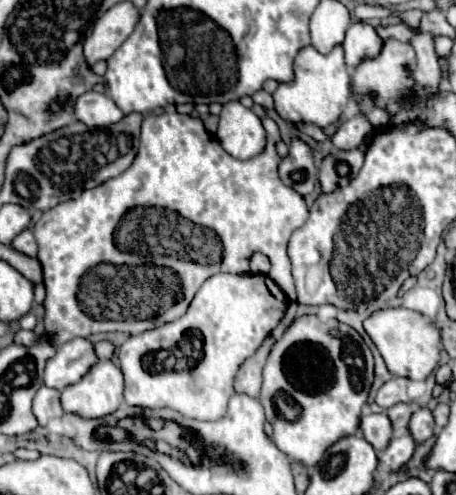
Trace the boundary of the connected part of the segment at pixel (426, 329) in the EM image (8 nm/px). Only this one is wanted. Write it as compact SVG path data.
M404 307L378 311L370 319L364 321L364 329L370 335L370 339L374 341L374 345L378 347L378 351L384 357L384 361L386 361L392 375L422 381L438 365L438 359L440 359L440 353L438 353L438 345L440 345L438 327L434 327L424 315L420 315L416 311L410 311L410 309L404 309Z

